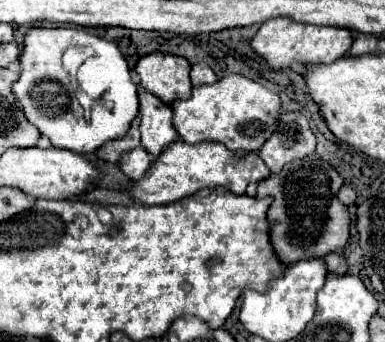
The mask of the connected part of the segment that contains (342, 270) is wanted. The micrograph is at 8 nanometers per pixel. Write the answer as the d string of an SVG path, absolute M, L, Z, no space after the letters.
M340 253L340 255L328 255L328 259L324 259L324 263L326 263L326 269L328 269L328 273L346 275L346 271L348 271L348 267L346 267L346 261L344 261L342 253Z

